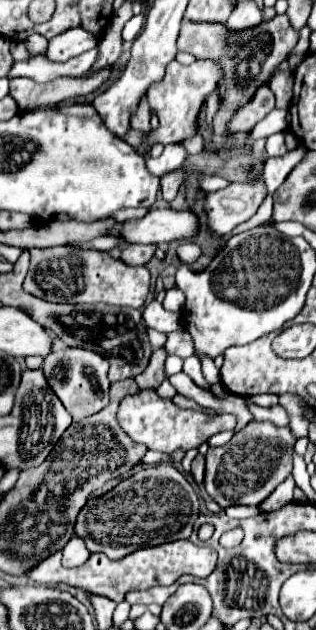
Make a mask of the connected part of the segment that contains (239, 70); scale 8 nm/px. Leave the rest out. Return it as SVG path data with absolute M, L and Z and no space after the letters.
M275 16L271 20L263 20L257 26L245 28L241 32L229 30L227 24L219 22L181 22L181 32L177 46L183 52L189 52L197 60L215 60L223 68L223 78L217 82L219 90L219 108L213 116L213 142L217 152L227 148L233 142L233 134L229 132L227 124L235 116L237 108L245 106L255 92L269 82L275 68L291 54L299 40L299 32L289 28L287 16Z

